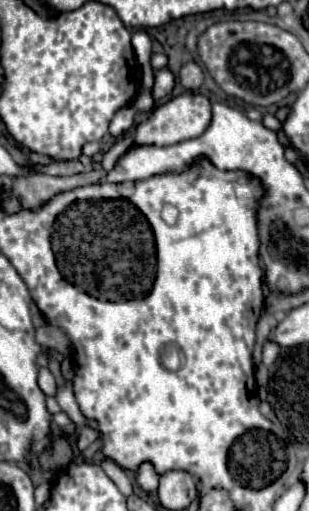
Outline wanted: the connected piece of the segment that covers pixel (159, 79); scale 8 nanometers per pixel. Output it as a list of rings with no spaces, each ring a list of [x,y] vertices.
[[[170,69],[154,71],[154,87],[152,87],[154,99],[162,99],[162,97],[170,95],[172,87],[174,87],[174,75],[170,73]]]

